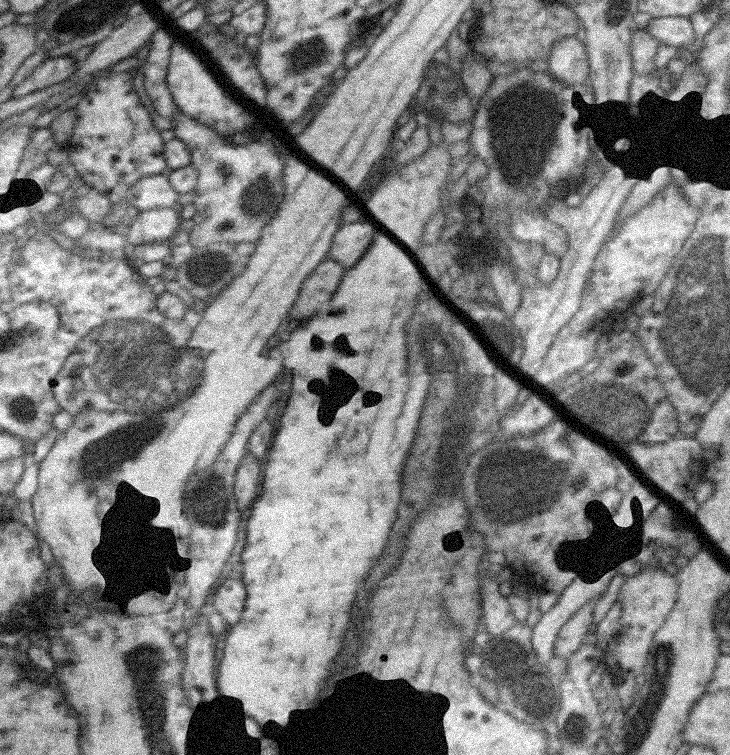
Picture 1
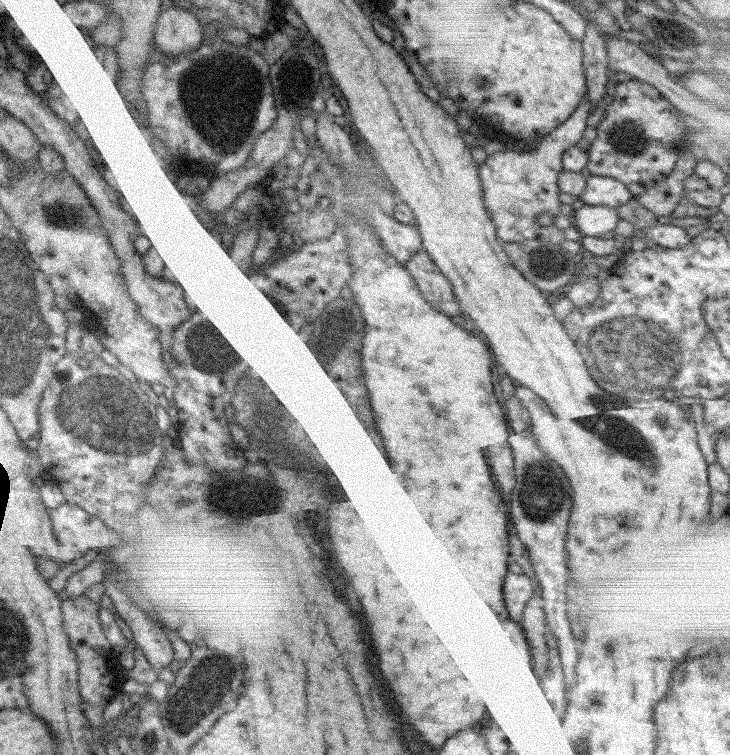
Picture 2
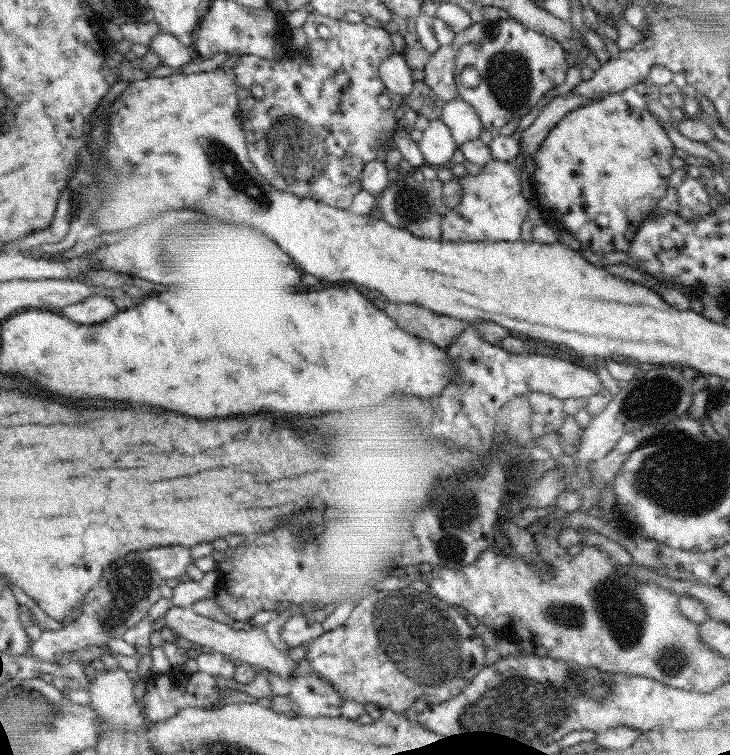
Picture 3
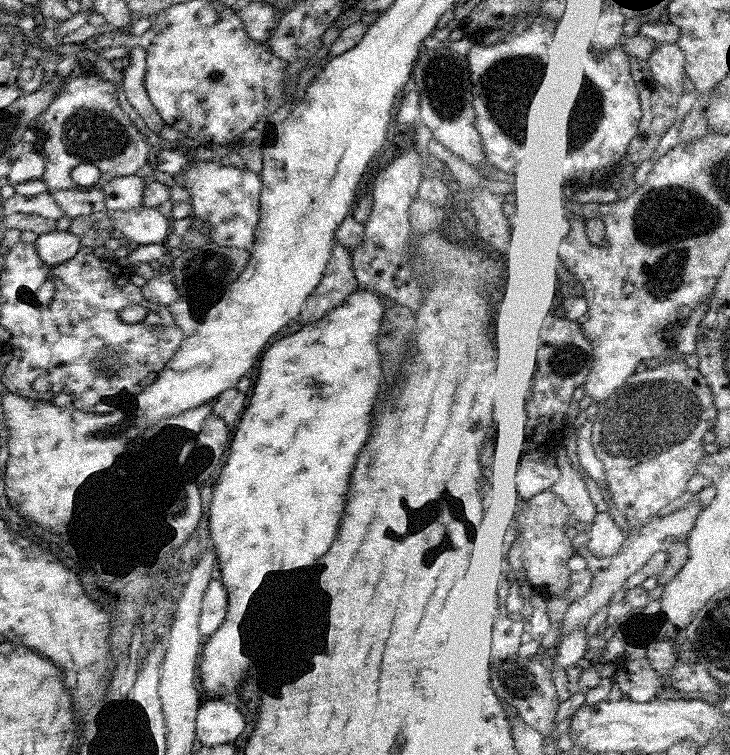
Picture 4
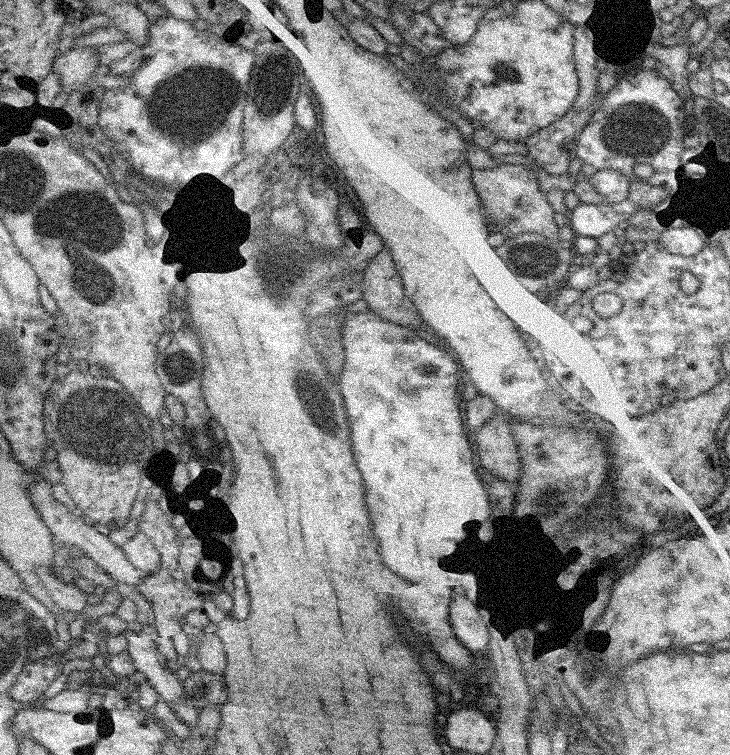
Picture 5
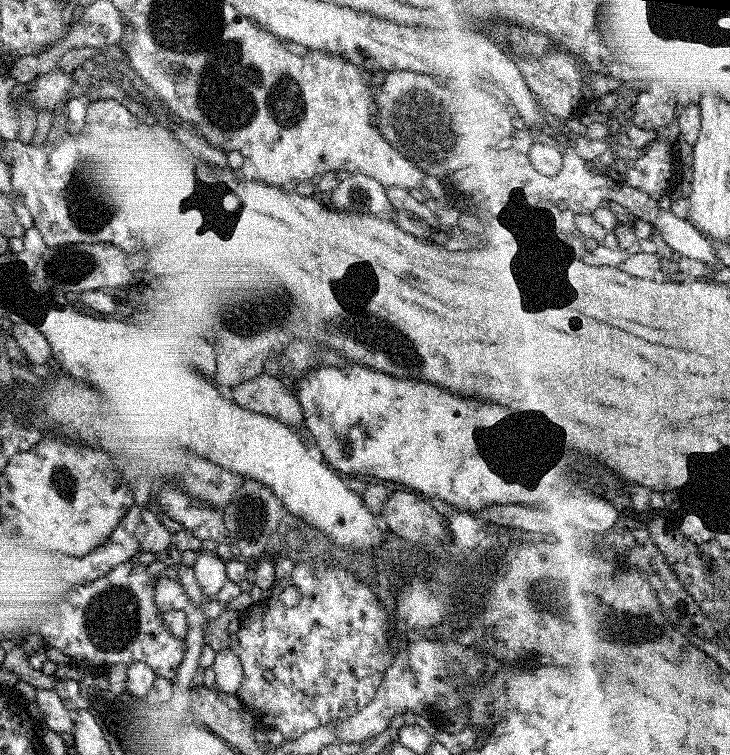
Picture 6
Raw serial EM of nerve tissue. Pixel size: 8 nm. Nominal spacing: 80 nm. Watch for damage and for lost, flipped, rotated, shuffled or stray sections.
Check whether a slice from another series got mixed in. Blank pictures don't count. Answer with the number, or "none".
none

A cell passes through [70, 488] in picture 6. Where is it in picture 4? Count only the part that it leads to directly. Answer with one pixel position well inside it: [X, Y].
[206, 76]

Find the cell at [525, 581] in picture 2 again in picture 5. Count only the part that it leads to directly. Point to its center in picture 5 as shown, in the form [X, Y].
[466, 624]

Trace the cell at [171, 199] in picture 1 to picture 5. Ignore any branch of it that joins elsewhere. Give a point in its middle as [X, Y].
[612, 186]

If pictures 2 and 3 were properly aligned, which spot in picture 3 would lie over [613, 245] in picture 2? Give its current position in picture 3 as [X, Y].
[406, 136]

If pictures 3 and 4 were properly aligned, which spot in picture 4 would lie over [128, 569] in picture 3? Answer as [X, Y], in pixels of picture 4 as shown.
[500, 675]

